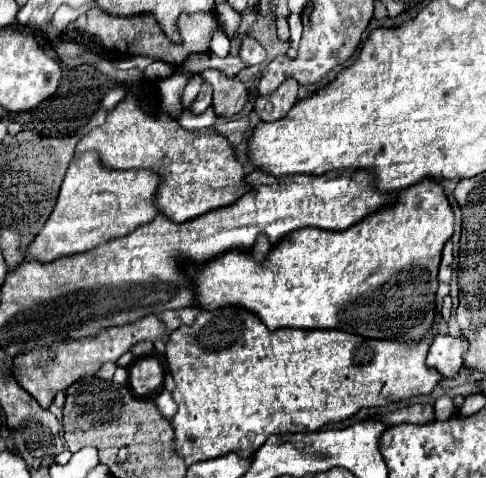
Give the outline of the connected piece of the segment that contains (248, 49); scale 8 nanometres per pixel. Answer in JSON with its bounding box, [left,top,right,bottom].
[238,34,266,66]

